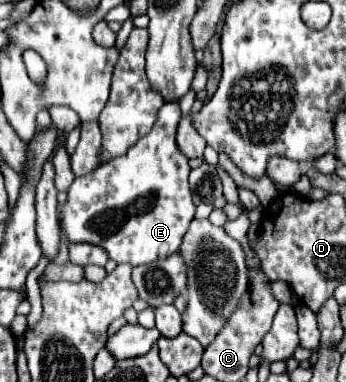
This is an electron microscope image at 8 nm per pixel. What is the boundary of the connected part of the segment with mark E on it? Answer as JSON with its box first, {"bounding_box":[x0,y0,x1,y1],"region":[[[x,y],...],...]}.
{"bounding_box":[59,102,193,264],"region":[[[177,102],[163,104],[157,124],[127,154],[113,158],[93,172],[75,178],[67,202],[59,206],[59,222],[67,242],[101,246],[117,264],[149,264],[179,250],[193,220],[189,192],[189,160],[177,148],[175,132],[181,118]]]}

